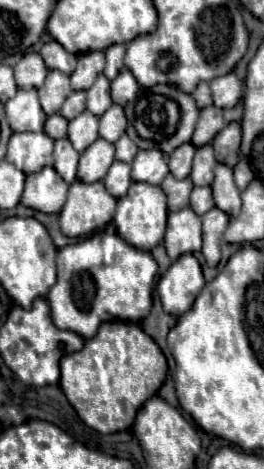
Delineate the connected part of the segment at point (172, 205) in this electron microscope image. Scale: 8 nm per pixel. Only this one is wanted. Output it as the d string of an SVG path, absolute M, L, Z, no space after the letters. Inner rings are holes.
M168 173L160 187L168 197L168 209L178 211L178 209L188 205L188 197L190 197L190 191L192 191L194 183L190 183L188 177L186 179L174 179L174 175Z

